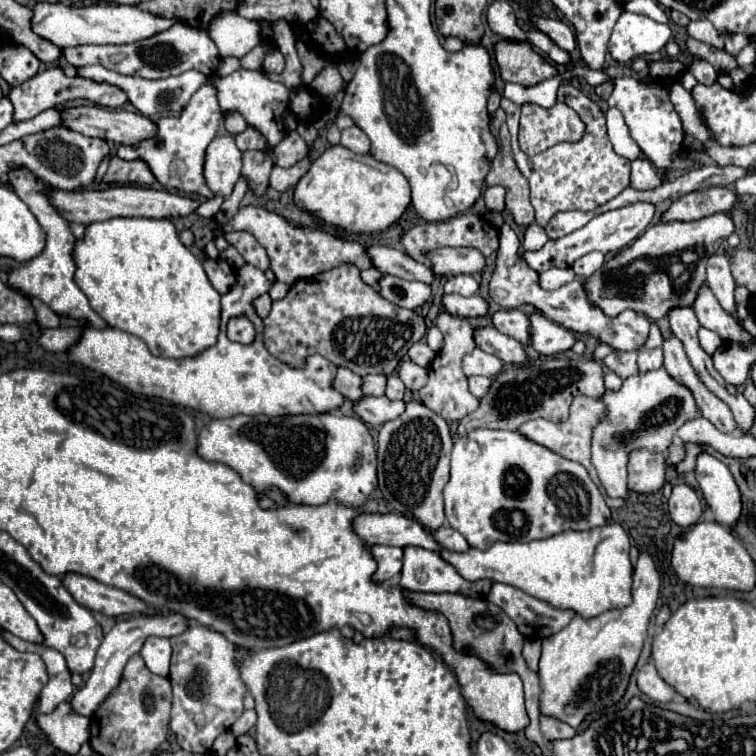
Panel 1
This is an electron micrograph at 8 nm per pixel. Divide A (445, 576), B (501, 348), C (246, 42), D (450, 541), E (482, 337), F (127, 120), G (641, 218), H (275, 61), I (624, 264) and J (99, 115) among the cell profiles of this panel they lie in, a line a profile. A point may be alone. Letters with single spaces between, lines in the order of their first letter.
A
B E
C
D
F J
G
H
I

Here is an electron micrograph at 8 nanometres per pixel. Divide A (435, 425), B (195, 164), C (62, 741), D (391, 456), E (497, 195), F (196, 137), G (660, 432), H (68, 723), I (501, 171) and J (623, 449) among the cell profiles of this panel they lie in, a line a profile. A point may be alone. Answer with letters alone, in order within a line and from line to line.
A D
B F
C H
E
G J
I

